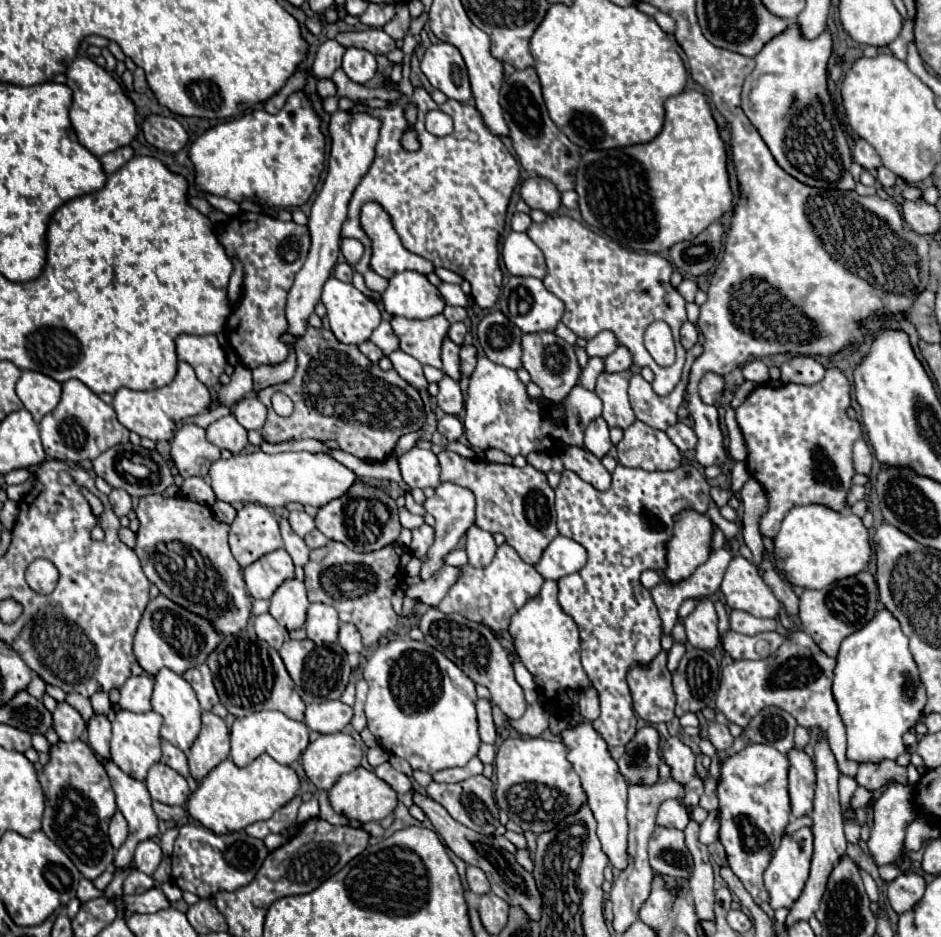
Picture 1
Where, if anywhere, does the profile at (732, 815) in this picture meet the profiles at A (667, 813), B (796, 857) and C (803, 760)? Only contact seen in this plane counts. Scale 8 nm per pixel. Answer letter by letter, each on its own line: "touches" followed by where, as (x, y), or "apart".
A: apart
B: touches (767, 867)
C: touches (787, 786)

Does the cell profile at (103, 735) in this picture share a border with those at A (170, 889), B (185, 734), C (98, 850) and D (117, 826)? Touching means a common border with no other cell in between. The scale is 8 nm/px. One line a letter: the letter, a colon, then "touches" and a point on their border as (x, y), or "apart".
A: apart
B: apart
C: touches (93, 751)
D: apart

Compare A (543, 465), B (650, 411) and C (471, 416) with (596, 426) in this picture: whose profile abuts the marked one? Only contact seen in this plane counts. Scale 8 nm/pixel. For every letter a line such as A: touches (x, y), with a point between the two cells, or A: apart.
A: apart
B: apart
C: touches (585, 429)

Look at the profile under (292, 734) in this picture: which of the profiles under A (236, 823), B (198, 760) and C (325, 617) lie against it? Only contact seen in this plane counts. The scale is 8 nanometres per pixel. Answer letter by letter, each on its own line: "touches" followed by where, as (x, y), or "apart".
A: touches (256, 758)
B: touches (229, 743)
C: apart

